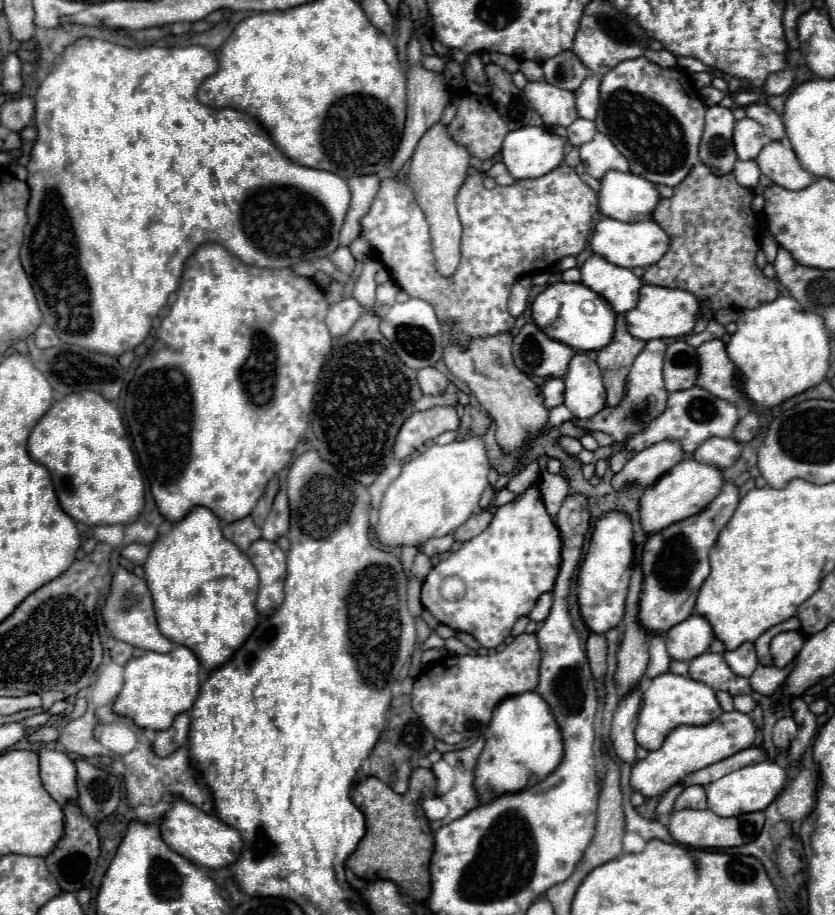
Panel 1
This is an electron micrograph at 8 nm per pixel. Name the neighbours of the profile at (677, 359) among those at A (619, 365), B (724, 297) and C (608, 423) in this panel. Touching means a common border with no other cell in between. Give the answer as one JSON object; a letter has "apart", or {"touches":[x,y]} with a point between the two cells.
{"A":"apart","B":"apart","C":{"touches":[662,370]}}

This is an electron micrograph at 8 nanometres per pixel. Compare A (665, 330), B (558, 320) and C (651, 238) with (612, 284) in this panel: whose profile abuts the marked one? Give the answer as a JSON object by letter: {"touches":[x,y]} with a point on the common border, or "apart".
{"A":{"touches":[637,301]},"B":{"touches":[600,296]},"C":{"touches":[612,262]}}

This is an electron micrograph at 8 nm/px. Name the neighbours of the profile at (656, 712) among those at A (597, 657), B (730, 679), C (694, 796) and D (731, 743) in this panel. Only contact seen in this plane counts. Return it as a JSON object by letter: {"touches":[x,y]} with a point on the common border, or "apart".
{"A":"apart","B":{"touches":[702,682]},"C":"apart","D":{"touches":[684,724]}}

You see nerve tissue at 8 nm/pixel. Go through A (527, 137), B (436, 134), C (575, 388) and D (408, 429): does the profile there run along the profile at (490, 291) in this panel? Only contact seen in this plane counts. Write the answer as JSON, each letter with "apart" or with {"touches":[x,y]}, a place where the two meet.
{"A":{"touches":[544,174]},"B":{"touches":[461,232]},"C":"apart","D":"apart"}

